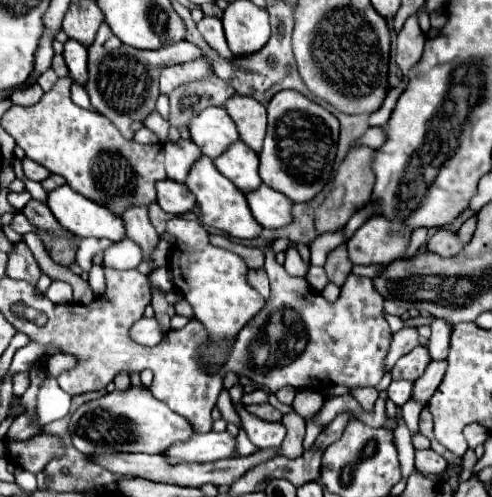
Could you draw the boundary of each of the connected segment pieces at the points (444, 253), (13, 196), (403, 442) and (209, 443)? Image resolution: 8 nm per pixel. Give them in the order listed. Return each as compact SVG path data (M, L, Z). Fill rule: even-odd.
M439 229L427 243L427 249L439 257L453 257L457 255L463 247L457 239L457 233L451 233L447 229Z
M25 189L23 193L9 193L9 197L7 197L7 199L9 199L9 203L11 203L11 205L13 205L17 211L21 211L21 209L23 209L23 207L29 203L31 193Z
M397 408L398 426L394 430L394 443L398 451L402 477L408 478L414 471L415 448L412 444L412 434L405 424L401 408Z
M229 431L223 433L203 433L203 435L191 435L191 439L183 443L175 443L175 447L169 447L161 455L179 465L179 463L207 463L207 461L219 461L225 457L233 457L237 453L237 439L229 435Z

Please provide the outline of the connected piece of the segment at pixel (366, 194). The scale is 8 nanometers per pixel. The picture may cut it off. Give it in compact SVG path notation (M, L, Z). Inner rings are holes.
M353 147L347 153L345 161L341 163L341 167L335 175L331 191L327 193L325 201L315 211L315 231L317 231L317 235L343 229L347 225L347 221L351 219L351 215L355 213L355 209L363 207L367 203L367 199L371 197L371 191L373 191L373 181L375 181L375 175L371 171L373 153L375 151L369 149L369 147Z

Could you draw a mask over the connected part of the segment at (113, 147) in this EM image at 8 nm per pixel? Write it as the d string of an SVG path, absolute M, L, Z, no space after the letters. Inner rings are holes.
M59 77L37 105L13 105L3 115L1 127L29 159L65 177L73 191L105 205L117 215L133 205L155 203L155 183L167 179L163 169L163 147L127 141L105 115L77 107L71 101L71 83L69 77Z

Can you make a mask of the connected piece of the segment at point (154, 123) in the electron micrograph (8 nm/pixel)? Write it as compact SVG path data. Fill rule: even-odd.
M153 111L151 115L147 115L147 119L143 119L143 125L153 131L161 141L165 141L169 137L169 121L165 121L157 111Z

